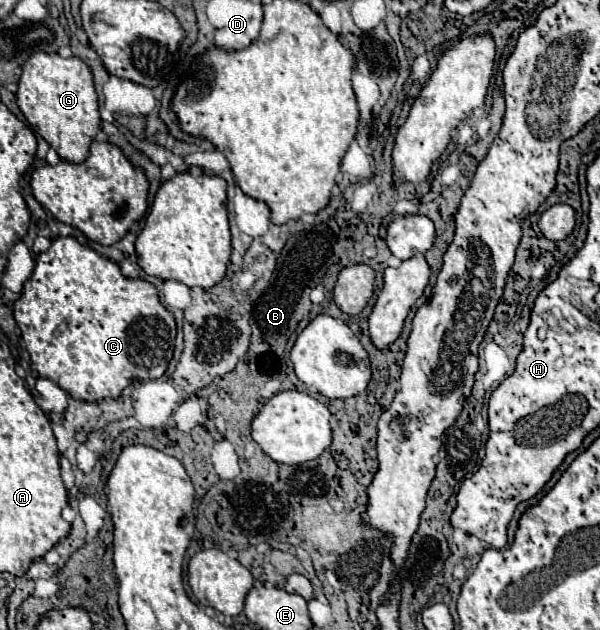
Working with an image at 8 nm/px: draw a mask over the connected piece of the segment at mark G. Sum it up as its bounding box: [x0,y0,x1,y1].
[16,52,100,164]

